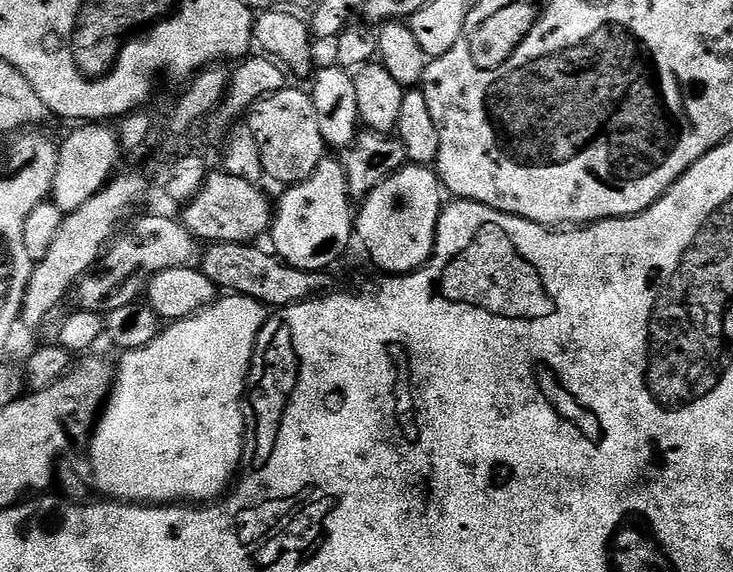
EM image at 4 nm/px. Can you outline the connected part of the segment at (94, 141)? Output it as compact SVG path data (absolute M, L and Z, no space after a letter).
M84 122L63 141L59 141L58 170L54 170L50 202L62 213L77 212L94 194L98 194L117 171L116 162L122 157L120 137L107 123Z

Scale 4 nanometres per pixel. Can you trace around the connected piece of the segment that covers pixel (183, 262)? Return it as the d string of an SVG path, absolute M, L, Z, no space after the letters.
M144 216L141 220L135 220L127 225L129 228L125 236L117 235L111 241L110 247L103 253L98 271L79 281L74 292L74 300L76 296L77 302L80 303L77 304L79 311L104 316L122 306L137 303L152 277L162 274L162 270L187 268L197 259L198 241L179 219Z

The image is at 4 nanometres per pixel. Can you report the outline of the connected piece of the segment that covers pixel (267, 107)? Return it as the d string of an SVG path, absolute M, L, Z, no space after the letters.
M285 86L277 92L269 92L252 105L247 120L247 131L258 146L260 172L283 186L306 182L326 158L322 129L318 127L318 110L314 110L314 102L307 91Z

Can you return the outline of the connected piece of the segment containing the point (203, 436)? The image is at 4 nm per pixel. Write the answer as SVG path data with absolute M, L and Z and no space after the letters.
M224 294L217 299L215 304L210 305L209 308L203 308L196 316L169 323L160 335L154 338L154 342L150 342L150 346L137 352L125 352L119 357L121 359L120 368L118 364L114 372L114 391L108 403L105 404L99 420L96 421L96 430L90 441L92 476L96 479L97 490L104 495L101 497L111 498L116 502L147 504L149 506L184 506L189 502L200 506L225 495L226 489L233 483L246 456L244 412L240 409L240 403L243 400L245 403L246 400L246 385L250 380L252 351L256 349L256 336L264 329L264 323L268 320L269 315L269 309L265 305L259 304L254 298Z

